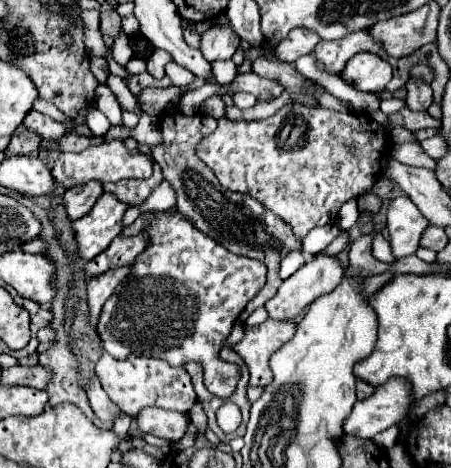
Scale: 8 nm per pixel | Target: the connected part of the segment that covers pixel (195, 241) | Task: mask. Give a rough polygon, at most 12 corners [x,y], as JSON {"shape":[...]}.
{"shape":[[182,213],[142,229],[144,255],[102,307],[114,359],[198,361],[216,397],[218,359],[266,265]]}

